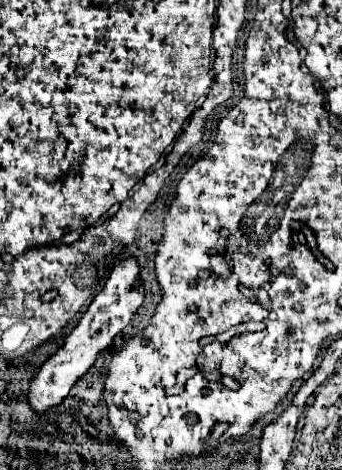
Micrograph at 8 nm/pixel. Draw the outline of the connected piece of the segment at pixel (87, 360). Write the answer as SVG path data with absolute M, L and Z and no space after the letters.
M133 257L115 263L103 291L91 301L87 313L83 313L77 327L65 337L65 343L57 349L57 353L39 367L39 373L31 379L27 393L27 401L37 415L45 415L51 407L61 405L75 381L81 379L95 363L97 353L109 347L113 337L129 325L131 317L143 303L143 287L137 285L137 271L139 267Z

